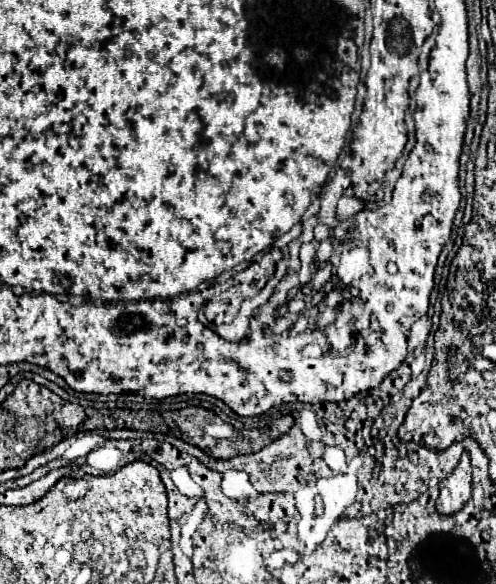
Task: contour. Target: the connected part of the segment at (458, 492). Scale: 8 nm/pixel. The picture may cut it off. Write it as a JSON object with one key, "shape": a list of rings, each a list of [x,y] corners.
{"shape":[[[468,451],[462,453],[458,467],[448,475],[446,487],[440,491],[440,497],[436,501],[438,513],[452,515],[462,509],[462,505],[470,499],[472,491],[472,469],[470,469],[470,455]]]}

